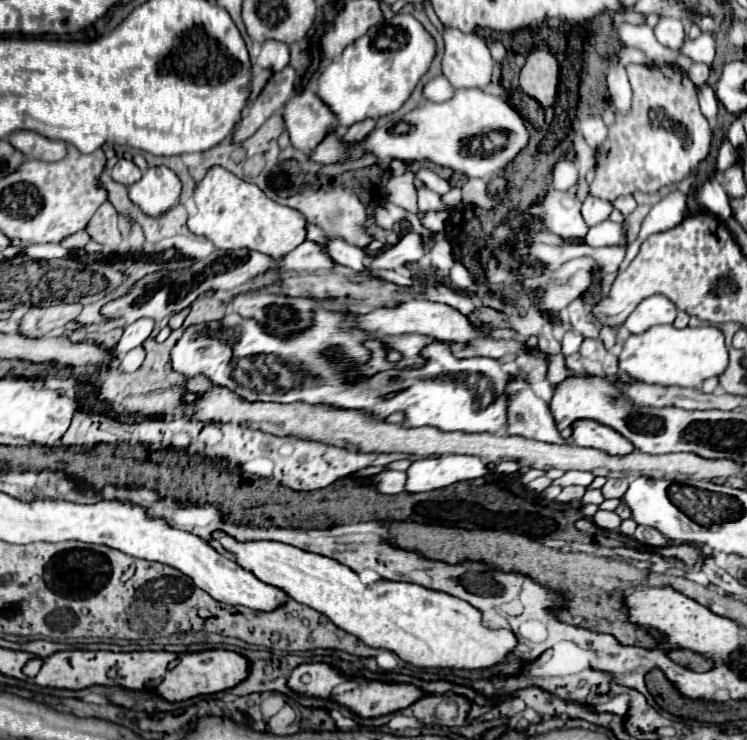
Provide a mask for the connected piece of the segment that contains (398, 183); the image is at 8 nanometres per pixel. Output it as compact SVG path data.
M400 175L392 177L386 185L386 199L406 211L416 211L416 187L414 187L414 175Z

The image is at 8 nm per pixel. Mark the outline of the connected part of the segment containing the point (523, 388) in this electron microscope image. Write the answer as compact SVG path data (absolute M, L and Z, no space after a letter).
M520 375L506 383L508 435L524 435L546 443L566 443L554 425L548 405L534 395L530 383Z

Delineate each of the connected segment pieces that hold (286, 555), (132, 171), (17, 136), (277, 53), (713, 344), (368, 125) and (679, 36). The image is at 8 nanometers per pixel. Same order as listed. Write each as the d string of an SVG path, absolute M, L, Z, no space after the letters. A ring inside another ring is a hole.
M216 531L212 535L212 541L222 545L226 551L236 555L236 563L240 567L248 567L258 579L264 579L264 583L272 583L274 587L280 587L288 591L292 599L298 603L304 603L318 613L326 615L334 625L344 629L350 635L356 635L362 643L374 649L388 649L396 653L402 661L422 667L422 669L466 669L466 671L480 671L480 669L490 669L498 663L504 663L508 653L514 651L518 645L516 635L510 629L490 629L482 621L482 613L474 609L470 603L464 603L462 599L456 599L448 593L434 591L434 589L424 589L422 585L416 583L404 583L404 581L388 581L388 579L378 579L370 585L364 585L350 567L338 563L336 559L318 555L318 553L308 553L298 547L278 543L278 541L250 541L250 543L240 543L232 539L230 535L224 535L222 531Z
M120 159L114 169L112 169L112 179L122 183L122 185L128 185L128 183L136 183L136 179L140 179L142 171L138 169L138 165L132 161L132 159Z
M14 131L8 135L12 147L16 147L24 157L40 161L60 161L66 155L64 141L52 141L36 131Z
M264 41L262 51L258 55L258 65L270 71L282 71L290 61L290 51L288 45L280 41Z
M654 325L638 335L628 335L618 355L618 371L644 383L692 387L702 385L704 379L720 375L728 365L728 349L724 335L710 325L692 329L676 329L674 325Z
M366 119L366 121L360 121L360 123L356 123L356 125L352 125L344 135L342 135L342 143L344 145L348 145L348 143L352 143L352 141L360 141L360 139L364 139L370 131L372 131L372 127L374 127L374 119Z
M660 17L658 25L654 27L654 33L656 33L656 39L664 47L670 47L674 51L680 51L682 45L684 45L684 41L686 41L684 25L676 17Z

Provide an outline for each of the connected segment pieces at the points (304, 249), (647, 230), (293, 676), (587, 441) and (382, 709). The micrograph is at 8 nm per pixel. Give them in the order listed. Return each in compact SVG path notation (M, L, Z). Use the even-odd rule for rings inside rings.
M304 241L300 247L296 247L290 255L286 255L278 263L284 271L296 271L296 273L314 273L316 269L320 271L330 271L334 261L324 253L324 249L312 241Z
M670 193L668 197L664 197L662 201L658 201L650 213L644 217L642 227L640 227L640 235L634 243L628 245L626 249L626 257L620 263L620 269L626 269L630 265L630 261L636 257L640 243L652 235L652 233L660 233L660 231L668 231L672 227L676 227L682 219L684 219L684 211L686 211L686 195L682 193Z
M304 663L290 673L288 687L306 697L330 697L332 687L344 679L346 677L326 663Z
M576 419L572 423L572 441L580 447L602 449L610 455L626 455L634 451L634 445L618 431L590 419Z
M364 679L358 681L358 687L352 691L336 695L334 701L360 717L380 717L408 707L408 703L416 701L416 695L420 695L420 691L416 691L412 685L388 685L382 681Z

